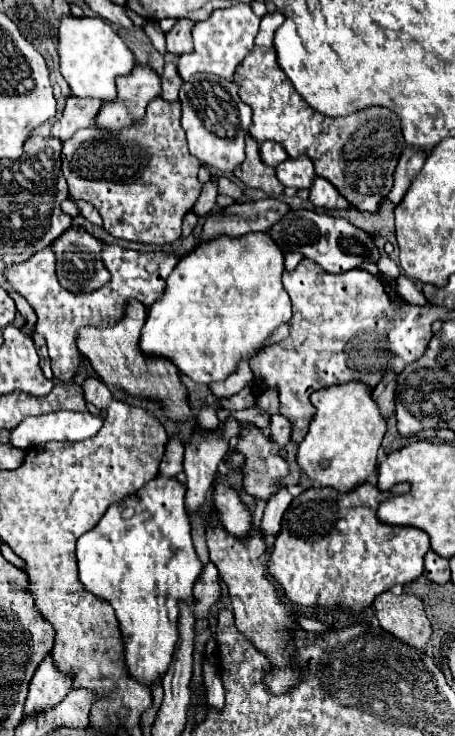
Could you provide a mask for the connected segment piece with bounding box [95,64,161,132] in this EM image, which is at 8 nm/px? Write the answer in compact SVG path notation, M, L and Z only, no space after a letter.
M137 64L129 76L117 80L117 100L103 104L95 126L101 130L121 130L143 120L147 104L161 94L159 76L145 64Z

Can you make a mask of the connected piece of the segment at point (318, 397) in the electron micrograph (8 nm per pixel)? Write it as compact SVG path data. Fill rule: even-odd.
M361 382L321 388L311 394L311 402L315 406L315 414L299 444L297 466L319 486L337 488L337 492L351 492L367 482L377 468L377 452L387 430L385 418L371 400L371 390Z

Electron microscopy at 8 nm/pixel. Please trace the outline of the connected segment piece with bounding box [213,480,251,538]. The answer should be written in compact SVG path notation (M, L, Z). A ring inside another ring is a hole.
M219 480L215 484L215 492L213 492L213 500L215 506L221 514L221 524L233 534L233 536L245 536L249 532L251 526L251 512L245 508L245 504L241 504L237 492L233 492L229 488L229 484L225 484L223 480Z

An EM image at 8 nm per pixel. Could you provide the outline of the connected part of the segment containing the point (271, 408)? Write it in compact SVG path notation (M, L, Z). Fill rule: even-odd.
M273 390L269 392L263 392L259 398L257 398L257 408L267 414L267 416L273 416L277 410L279 410L279 400L277 400L277 394Z

